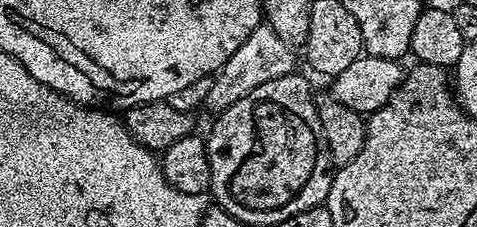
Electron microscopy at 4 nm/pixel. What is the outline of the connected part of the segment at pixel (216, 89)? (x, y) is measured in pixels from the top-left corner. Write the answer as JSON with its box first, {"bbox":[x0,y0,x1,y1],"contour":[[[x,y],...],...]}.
{"bbox":[205,22,296,114],"contour":[[[261,22],[253,30],[253,34],[249,34],[249,38],[245,38],[245,42],[237,46],[233,58],[229,58],[229,62],[225,62],[225,66],[221,66],[214,75],[205,101],[206,111],[211,111],[211,114],[223,112],[229,106],[233,106],[233,102],[241,102],[245,94],[257,90],[257,86],[273,82],[273,78],[292,75],[296,71],[295,52],[296,49],[292,45],[277,38],[275,31],[266,22]]]}

